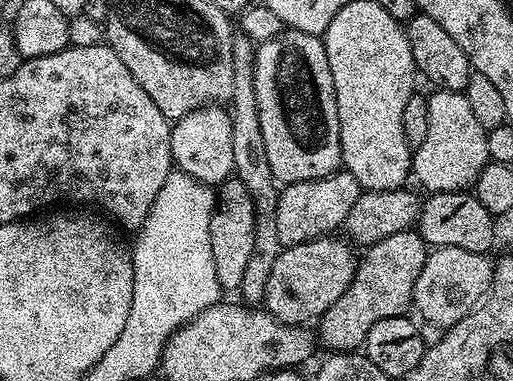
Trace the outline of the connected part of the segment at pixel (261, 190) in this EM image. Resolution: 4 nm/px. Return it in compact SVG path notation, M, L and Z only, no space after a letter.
M238 34L232 46L232 94L228 104L232 122L232 162L233 175L248 190L254 203L254 245L248 258L248 267L244 270L244 278L240 289L241 299L247 305L258 306L266 299L268 274L272 274L272 262L283 250L280 238L276 234L276 202L279 185L272 174L272 166L268 166L268 150L264 150L264 133L260 130L260 110L256 106L256 86L254 85L254 53L256 45L247 36Z

